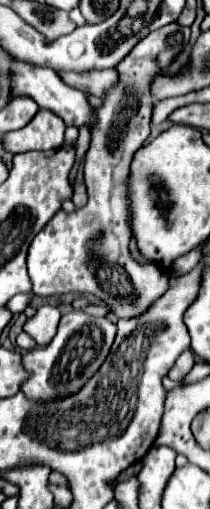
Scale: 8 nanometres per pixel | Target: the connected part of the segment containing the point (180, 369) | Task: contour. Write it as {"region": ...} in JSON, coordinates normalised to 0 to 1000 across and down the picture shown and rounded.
{"region":[[[886,686],[886,690],[838,705],[838,713],[819,717],[819,725],[800,729],[800,741],[810,741],[819,749],[857,749],[857,745],[914,725],[914,717],[924,717],[924,697],[914,697],[905,686]]]}

